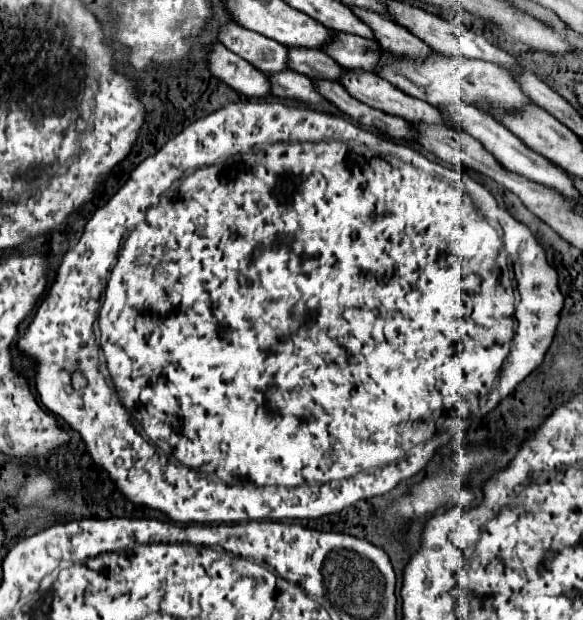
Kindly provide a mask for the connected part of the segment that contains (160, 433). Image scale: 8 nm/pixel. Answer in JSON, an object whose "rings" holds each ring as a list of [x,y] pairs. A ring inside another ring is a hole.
{"rings":[[[237,102],[195,120],[181,134],[169,140],[155,156],[145,158],[129,174],[129,180],[119,188],[119,192],[93,214],[93,218],[85,224],[77,246],[63,256],[53,284],[43,296],[25,334],[19,338],[19,352],[35,362],[35,388],[43,406],[53,416],[65,420],[71,430],[81,434],[91,460],[109,474],[117,490],[127,500],[159,510],[173,522],[229,524],[251,520],[279,522],[321,518],[337,514],[357,500],[387,494],[401,480],[421,472],[431,456],[445,446],[453,434],[467,432],[473,422],[481,422],[486,413],[494,410],[505,396],[513,394],[515,388],[541,366],[563,310],[563,294],[557,286],[557,272],[549,266],[545,250],[539,246],[531,230],[515,220],[507,210],[499,208],[487,188],[471,178],[463,182],[461,174],[463,172],[427,160],[412,146],[395,143],[361,130],[341,116],[307,106],[285,106],[281,102]],[[127,220],[143,222],[131,230],[119,252],[119,242],[126,232],[123,222]],[[509,256],[515,262],[515,282],[519,290],[517,304],[509,276]],[[95,320],[99,322],[101,350],[105,354],[115,390],[107,390],[107,384],[97,370],[99,360],[91,330]],[[77,360],[83,376],[87,378],[87,386],[79,392],[67,394],[65,386],[71,384],[69,372]],[[131,418],[137,426],[141,426],[151,442],[147,442],[147,438],[135,440]]]}

